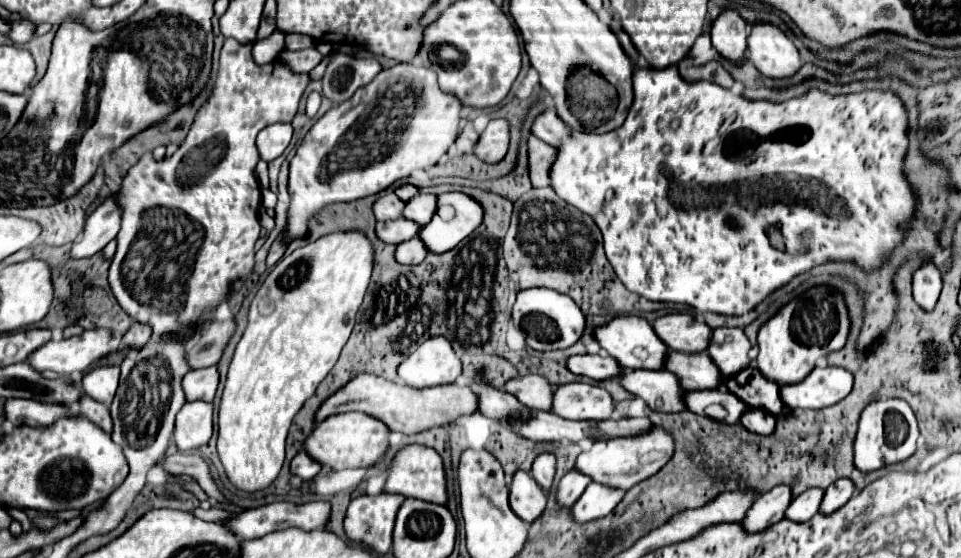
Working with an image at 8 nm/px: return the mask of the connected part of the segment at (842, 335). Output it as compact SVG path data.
M816 285L804 295L808 297L788 301L758 329L758 369L778 385L802 381L812 371L816 359L842 349L850 333L850 315L840 291L830 285Z

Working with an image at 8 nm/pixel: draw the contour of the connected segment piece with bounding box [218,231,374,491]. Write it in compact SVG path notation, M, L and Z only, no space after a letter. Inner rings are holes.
M350 231L326 235L282 257L256 293L248 313L248 329L244 331L228 369L218 413L218 455L226 475L238 489L258 491L278 477L292 417L330 373L352 333L360 301L364 299L372 275L372 253L374 249L364 233Z

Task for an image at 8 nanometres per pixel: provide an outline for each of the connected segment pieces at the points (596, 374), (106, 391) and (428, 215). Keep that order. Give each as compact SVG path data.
M572 355L566 359L568 371L576 375L586 375L590 379L616 379L620 375L620 367L616 367L616 359L608 355Z
M100 365L82 377L84 393L104 405L110 405L118 387L118 377L120 377L118 365L108 365L108 367Z
M416 195L404 207L402 217L418 225L426 225L432 219L432 213L436 213L436 195Z

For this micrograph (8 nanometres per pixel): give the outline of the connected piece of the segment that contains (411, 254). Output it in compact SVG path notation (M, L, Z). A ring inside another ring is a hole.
M410 239L410 241L402 241L400 245L396 245L396 251L394 251L394 259L398 263L408 263L408 265L418 265L424 261L424 257L428 255L428 251L424 251L424 245L420 245L420 241Z

